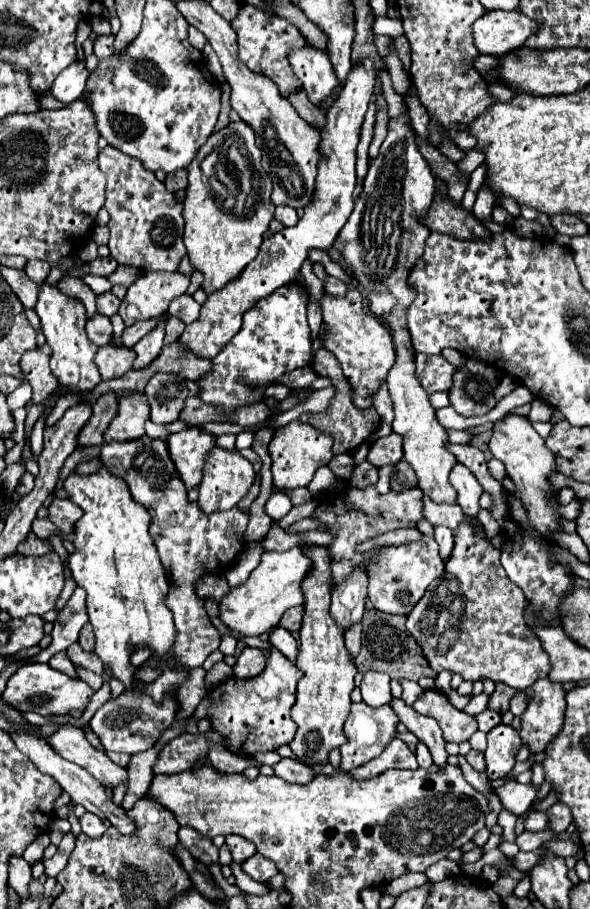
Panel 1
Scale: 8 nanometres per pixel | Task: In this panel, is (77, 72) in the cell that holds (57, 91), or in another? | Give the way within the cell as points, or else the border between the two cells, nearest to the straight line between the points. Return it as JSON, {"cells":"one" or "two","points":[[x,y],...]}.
{"cells":"one","points":[[66,80]]}

